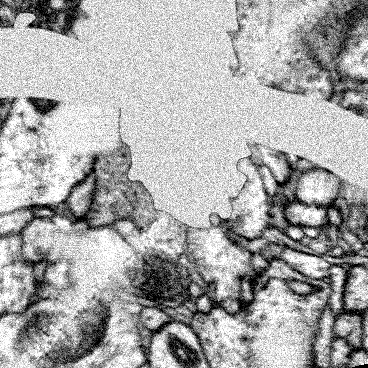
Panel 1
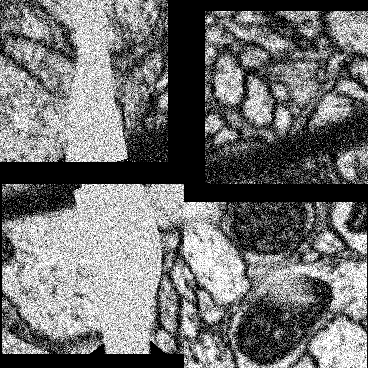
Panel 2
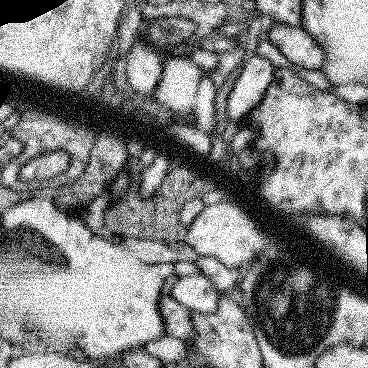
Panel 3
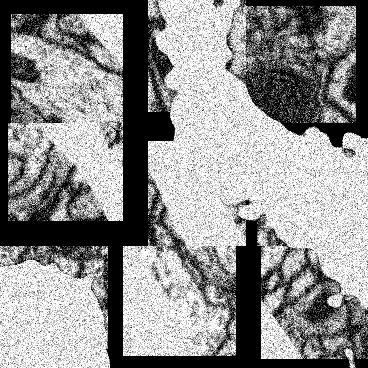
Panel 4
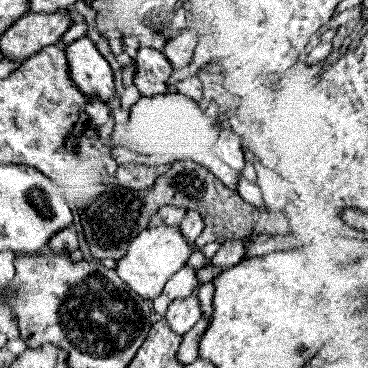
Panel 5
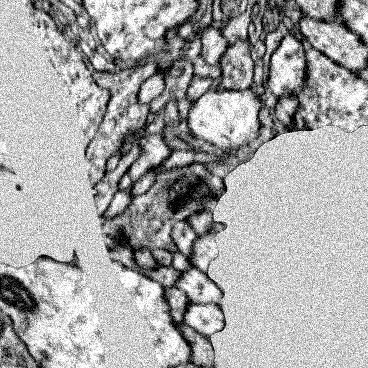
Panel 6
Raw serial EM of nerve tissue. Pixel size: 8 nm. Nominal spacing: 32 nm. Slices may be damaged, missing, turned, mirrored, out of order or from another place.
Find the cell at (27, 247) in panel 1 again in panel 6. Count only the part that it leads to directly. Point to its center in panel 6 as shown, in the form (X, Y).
(205, 318)

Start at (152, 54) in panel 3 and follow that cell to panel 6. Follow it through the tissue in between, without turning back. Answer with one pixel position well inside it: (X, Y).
(215, 45)

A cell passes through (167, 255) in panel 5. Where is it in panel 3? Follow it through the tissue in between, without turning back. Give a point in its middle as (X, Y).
(218, 228)

